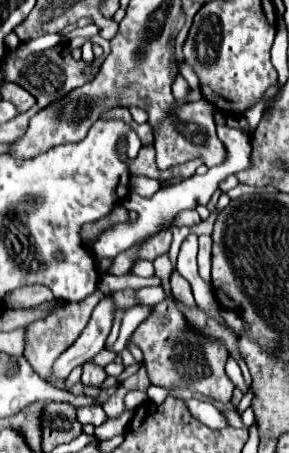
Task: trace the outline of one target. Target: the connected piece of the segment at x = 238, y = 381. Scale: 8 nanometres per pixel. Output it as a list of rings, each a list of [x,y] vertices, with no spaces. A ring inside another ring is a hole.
[[[229,356],[229,358],[227,358],[227,376],[235,382],[235,386],[237,386],[237,388],[241,388],[243,392],[247,392],[245,382],[243,382],[243,376],[241,376],[241,370],[239,370],[239,364],[237,364],[237,360],[235,360],[233,356]]]

